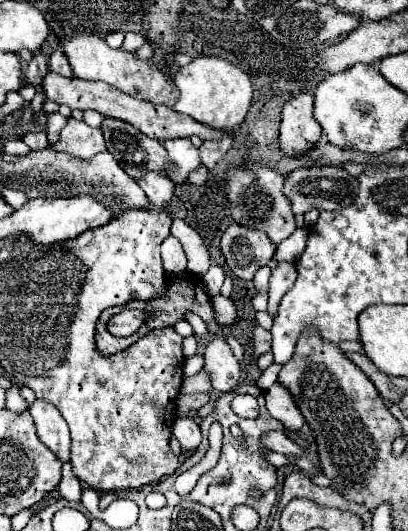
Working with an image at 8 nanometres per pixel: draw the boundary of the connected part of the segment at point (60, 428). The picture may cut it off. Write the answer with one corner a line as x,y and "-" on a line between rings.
35,400
31,404
29,412
31,412
31,418
35,422
39,440
47,448
51,448
51,452
57,456
57,460
61,460
63,464
69,462
71,436
69,436
67,422
59,416
59,410
45,400

